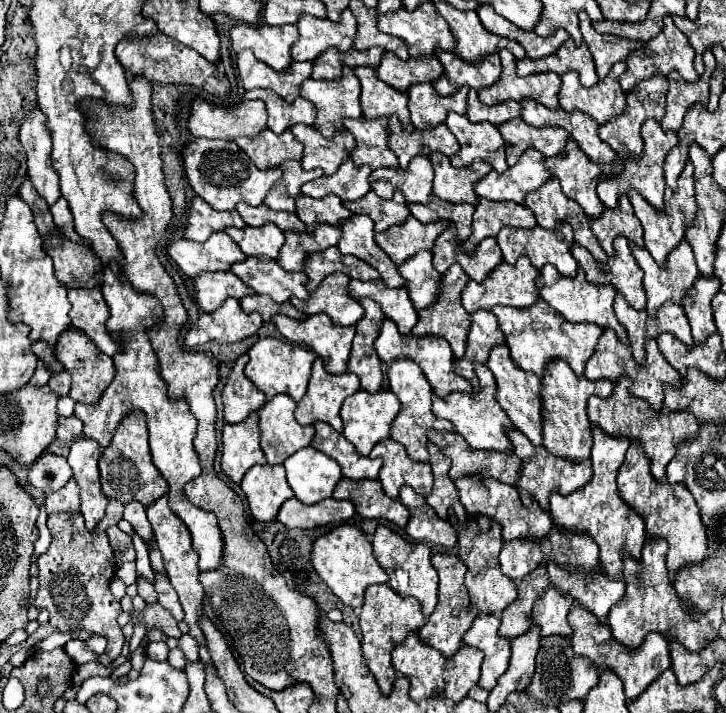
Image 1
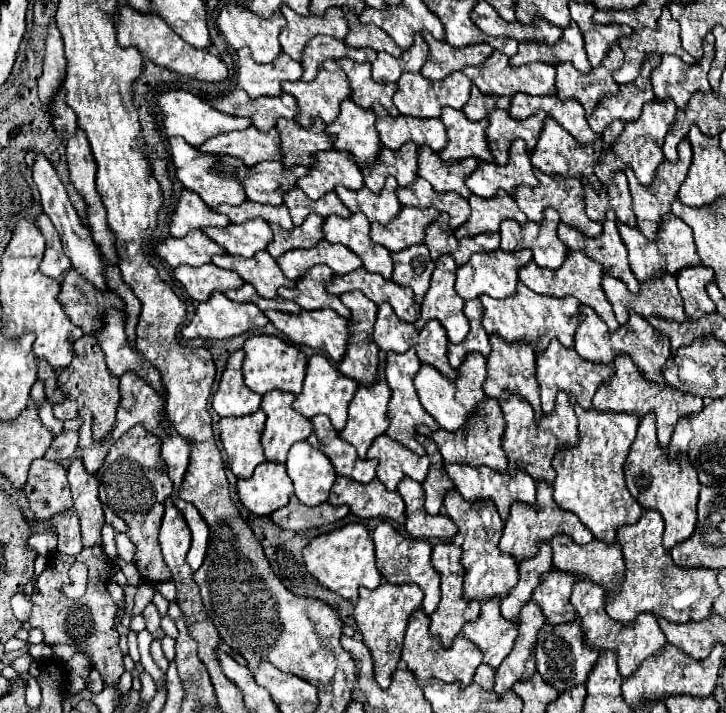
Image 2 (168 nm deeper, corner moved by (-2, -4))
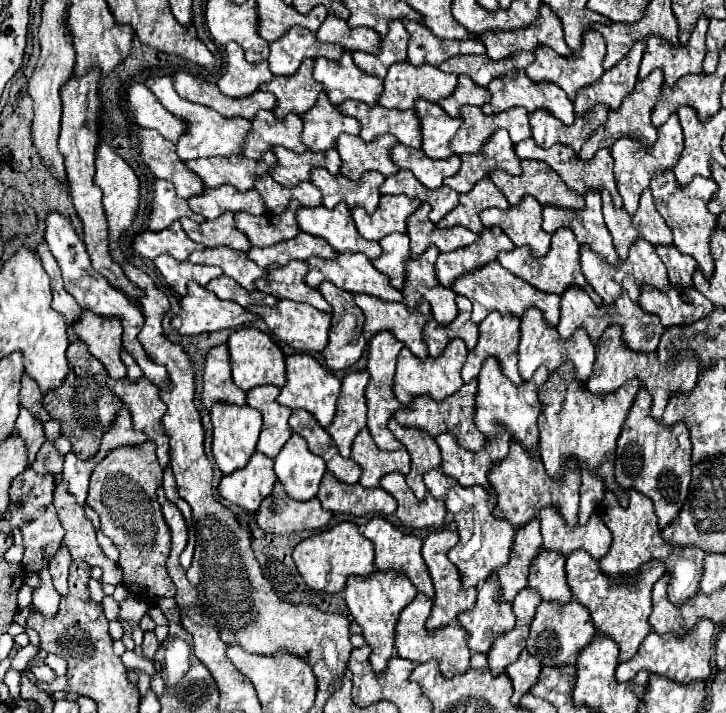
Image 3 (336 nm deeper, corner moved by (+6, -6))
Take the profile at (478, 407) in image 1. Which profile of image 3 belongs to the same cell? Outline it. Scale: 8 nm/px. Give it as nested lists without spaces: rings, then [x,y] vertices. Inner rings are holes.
[[[452,339],[452,343],[448,343],[448,347],[438,355],[438,359],[418,359],[416,355],[412,355],[406,347],[402,347],[400,355],[398,355],[398,365],[396,365],[396,375],[394,375],[394,395],[396,399],[402,403],[402,405],[408,405],[412,403],[412,399],[416,395],[432,395],[436,401],[442,401],[446,399],[448,395],[456,393],[464,381],[460,377],[460,371],[462,371],[462,365],[464,365],[464,359],[466,359],[466,345],[462,339]]]

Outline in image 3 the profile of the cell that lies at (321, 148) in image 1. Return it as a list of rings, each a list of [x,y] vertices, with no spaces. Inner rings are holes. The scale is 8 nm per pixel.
[[[258,111],[256,119],[252,119],[252,135],[248,135],[248,143],[244,143],[244,157],[260,159],[260,155],[274,145],[304,153],[306,147],[300,143],[300,129],[302,121],[298,115],[276,119],[272,111]]]

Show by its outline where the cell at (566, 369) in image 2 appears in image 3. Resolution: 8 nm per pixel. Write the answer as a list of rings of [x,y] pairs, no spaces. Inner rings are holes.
[[[528,307],[528,311],[522,315],[520,331],[522,331],[522,339],[520,339],[518,355],[520,355],[520,375],[524,381],[528,381],[540,365],[548,367],[548,371],[554,373],[564,361],[574,363],[580,381],[584,383],[588,381],[588,377],[592,375],[592,365],[594,365],[594,345],[588,339],[584,329],[576,331],[572,339],[560,339],[560,335],[556,335],[556,327],[548,327],[548,323],[544,323],[544,317],[540,315],[540,311],[536,311],[536,307]]]

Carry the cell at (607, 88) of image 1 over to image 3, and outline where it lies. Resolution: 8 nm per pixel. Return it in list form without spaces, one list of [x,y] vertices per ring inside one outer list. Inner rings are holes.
[[[588,29],[586,35],[584,35],[584,45],[580,47],[580,51],[574,51],[570,57],[562,57],[556,51],[552,51],[550,47],[536,47],[536,51],[534,51],[536,59],[534,59],[534,63],[530,63],[526,67],[526,75],[532,81],[550,81],[550,83],[556,83],[558,87],[562,87],[566,91],[568,99],[574,101],[576,91],[580,87],[592,85],[594,81],[598,81],[602,77],[602,73],[604,73],[604,67],[602,67],[604,55],[606,55],[604,37],[598,31]]]

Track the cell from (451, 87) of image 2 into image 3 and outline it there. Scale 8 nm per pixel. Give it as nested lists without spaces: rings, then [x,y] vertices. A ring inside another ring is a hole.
[[[404,61],[404,63],[394,63],[388,69],[388,75],[384,77],[384,91],[378,99],[378,105],[386,107],[386,109],[414,109],[414,101],[416,99],[428,99],[432,103],[438,103],[438,99],[452,95],[452,91],[456,89],[456,81],[458,77],[454,73],[442,73],[438,67],[432,67],[428,63],[420,65],[420,67],[412,67],[412,63]]]

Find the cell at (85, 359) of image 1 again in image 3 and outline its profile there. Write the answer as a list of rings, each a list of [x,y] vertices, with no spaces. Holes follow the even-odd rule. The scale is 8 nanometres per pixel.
[[[84,341],[70,343],[66,351],[66,359],[70,365],[70,375],[66,377],[60,389],[48,391],[44,395],[44,409],[50,413],[52,419],[60,423],[62,433],[72,443],[74,455],[86,461],[96,455],[100,447],[100,435],[104,435],[104,431],[112,425],[112,419],[116,419],[116,411],[120,411],[122,401],[116,399],[112,391],[108,391],[108,385],[106,385],[108,373],[104,365],[88,353],[88,347]]]

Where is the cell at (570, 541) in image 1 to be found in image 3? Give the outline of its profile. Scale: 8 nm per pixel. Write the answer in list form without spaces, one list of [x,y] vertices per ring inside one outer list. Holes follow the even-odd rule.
[[[516,439],[510,441],[508,455],[496,463],[492,471],[488,471],[488,481],[492,489],[498,493],[498,507],[494,511],[496,517],[510,521],[514,527],[522,527],[532,517],[540,513],[542,507],[554,505],[560,509],[562,517],[568,525],[578,523],[578,499],[580,499],[580,471],[568,471],[562,481],[548,479],[548,473],[544,471],[544,465],[540,463],[540,453],[530,453],[516,443]]]

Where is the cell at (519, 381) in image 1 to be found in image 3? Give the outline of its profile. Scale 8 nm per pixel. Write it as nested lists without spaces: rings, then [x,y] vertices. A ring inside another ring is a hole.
[[[490,311],[488,317],[482,319],[482,323],[478,325],[478,343],[472,351],[468,351],[466,355],[466,363],[462,367],[462,379],[464,383],[472,381],[478,377],[480,369],[482,369],[482,363],[486,357],[496,357],[500,361],[500,367],[502,367],[502,373],[514,383],[514,385],[520,385],[522,379],[520,379],[520,373],[518,373],[518,341],[520,341],[520,317],[514,317],[514,315],[500,315],[498,311]]]

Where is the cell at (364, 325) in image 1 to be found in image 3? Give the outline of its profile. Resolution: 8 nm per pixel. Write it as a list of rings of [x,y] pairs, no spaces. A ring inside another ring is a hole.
[[[324,281],[320,283],[320,289],[322,297],[330,303],[332,307],[332,327],[330,327],[330,335],[328,335],[328,347],[324,347],[322,351],[322,357],[326,361],[326,365],[332,369],[332,371],[340,371],[340,369],[346,369],[350,365],[354,365],[364,347],[366,347],[366,339],[362,335],[362,327],[364,327],[364,315],[360,311],[360,307],[354,303],[352,299],[352,293],[346,293],[342,289],[336,289],[336,285]]]

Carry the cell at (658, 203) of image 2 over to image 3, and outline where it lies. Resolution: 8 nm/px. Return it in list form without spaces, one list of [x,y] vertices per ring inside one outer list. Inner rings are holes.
[[[672,113],[668,117],[668,121],[658,127],[658,139],[652,147],[644,147],[642,143],[636,143],[636,139],[618,139],[614,145],[612,145],[612,157],[614,157],[614,177],[616,177],[616,183],[618,183],[618,191],[624,199],[624,209],[632,215],[638,207],[638,199],[640,199],[640,193],[650,185],[650,179],[660,173],[660,171],[666,171],[666,169],[672,169],[680,157],[680,151],[684,147],[684,139],[682,139],[682,127],[680,127],[680,121],[678,121],[678,115]]]

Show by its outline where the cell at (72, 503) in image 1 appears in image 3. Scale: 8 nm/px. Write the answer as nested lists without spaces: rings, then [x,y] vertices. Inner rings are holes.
[[[60,547],[56,557],[50,561],[50,575],[52,575],[52,583],[56,587],[56,591],[60,595],[66,595],[68,593],[68,569],[70,569],[70,563],[72,563],[72,557],[68,555],[68,549],[66,547]]]

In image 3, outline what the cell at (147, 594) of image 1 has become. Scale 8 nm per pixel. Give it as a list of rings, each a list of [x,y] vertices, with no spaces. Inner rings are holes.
[[[144,633],[144,643],[142,643],[142,653],[144,653],[144,657],[148,657],[150,661],[154,661],[154,655],[156,655],[158,647],[160,647],[160,643],[158,643],[156,635],[154,635],[154,633]]]

